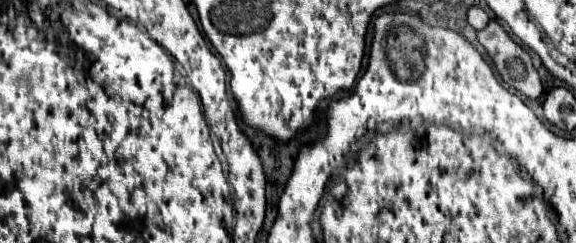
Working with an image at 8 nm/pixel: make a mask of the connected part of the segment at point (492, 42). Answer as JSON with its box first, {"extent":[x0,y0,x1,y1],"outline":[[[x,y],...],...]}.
{"extent":[477,21,543,99],"outline":[[[491,21],[483,31],[479,31],[477,39],[493,61],[495,71],[509,87],[517,89],[529,99],[537,99],[541,95],[543,87],[529,53],[519,47],[497,21]]]}

